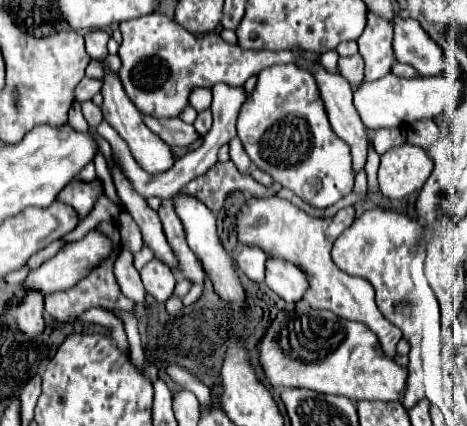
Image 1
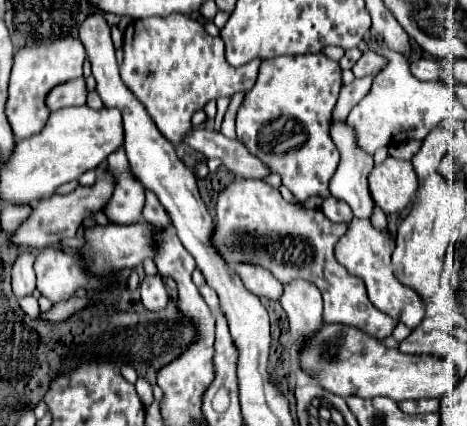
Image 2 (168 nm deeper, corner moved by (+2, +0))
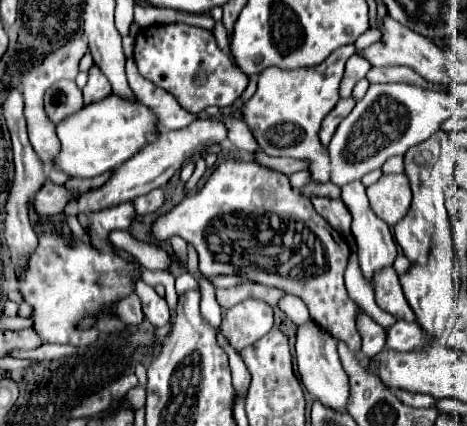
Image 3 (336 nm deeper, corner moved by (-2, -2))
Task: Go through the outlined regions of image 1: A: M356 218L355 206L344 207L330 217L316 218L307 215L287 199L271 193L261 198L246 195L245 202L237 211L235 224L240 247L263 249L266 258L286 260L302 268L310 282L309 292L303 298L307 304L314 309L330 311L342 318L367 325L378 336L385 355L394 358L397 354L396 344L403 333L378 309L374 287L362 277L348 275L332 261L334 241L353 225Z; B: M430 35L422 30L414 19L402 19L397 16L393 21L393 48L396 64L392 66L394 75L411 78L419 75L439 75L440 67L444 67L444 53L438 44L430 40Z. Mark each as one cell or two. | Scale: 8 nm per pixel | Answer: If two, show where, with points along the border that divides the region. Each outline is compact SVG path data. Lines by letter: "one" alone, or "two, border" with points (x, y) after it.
A: one
B: two, border (396, 62), (411, 64), (419, 74)

